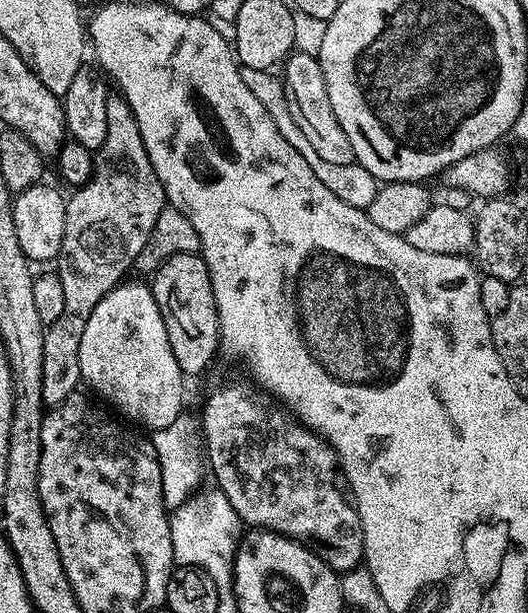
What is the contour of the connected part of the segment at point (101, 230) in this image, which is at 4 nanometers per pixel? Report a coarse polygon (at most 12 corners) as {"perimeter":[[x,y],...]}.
{"perimeter":[[117,92],[66,198],[42,405],[82,382],[88,316],[131,273],[166,193]]}

